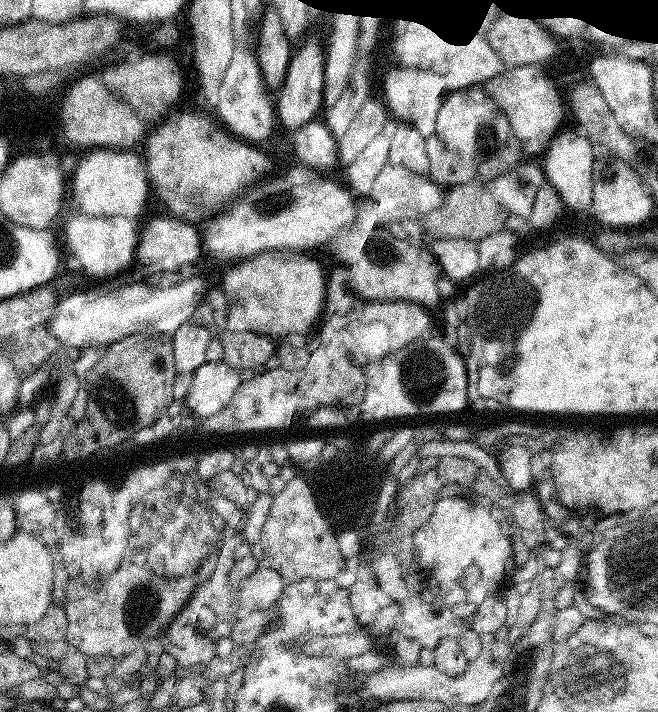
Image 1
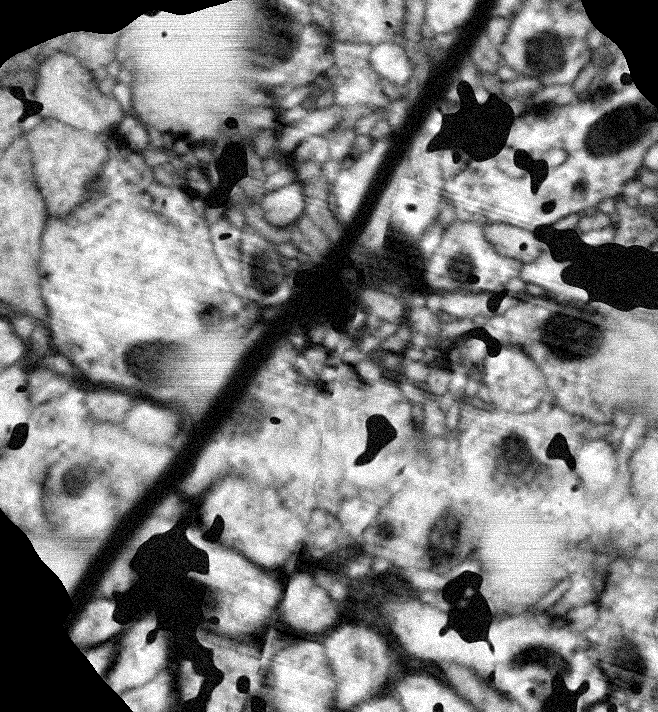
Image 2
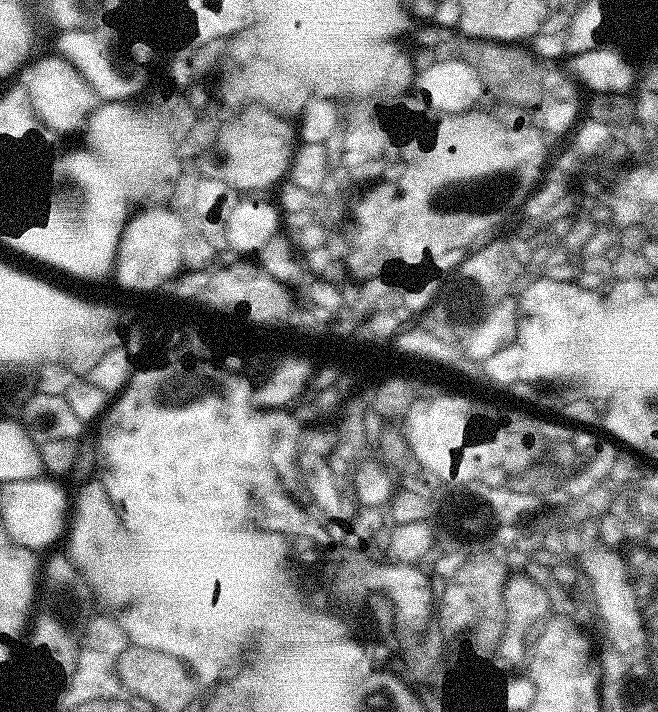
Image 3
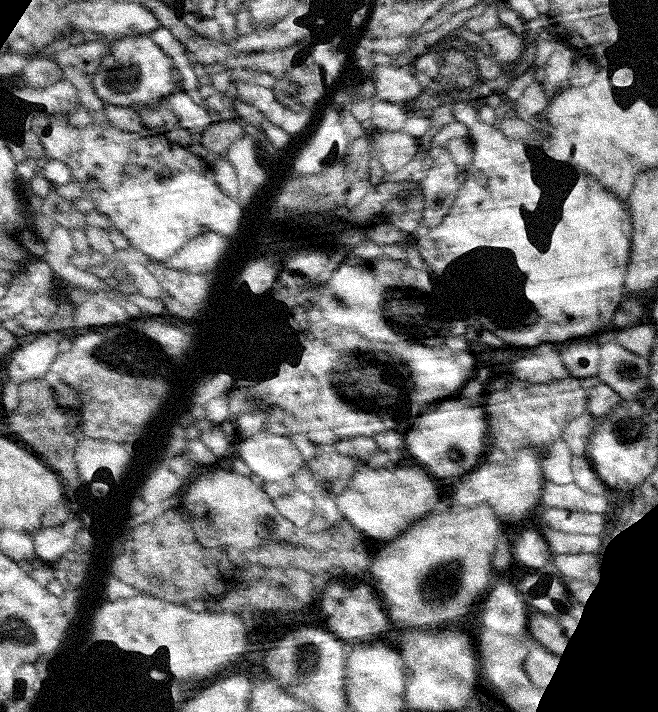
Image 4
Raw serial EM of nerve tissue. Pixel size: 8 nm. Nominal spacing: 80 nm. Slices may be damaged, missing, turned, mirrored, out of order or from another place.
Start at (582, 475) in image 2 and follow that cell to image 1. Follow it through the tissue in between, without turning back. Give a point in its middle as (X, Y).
(32, 512)

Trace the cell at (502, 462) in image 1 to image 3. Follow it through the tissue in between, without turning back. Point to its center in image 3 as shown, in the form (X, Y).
(372, 486)

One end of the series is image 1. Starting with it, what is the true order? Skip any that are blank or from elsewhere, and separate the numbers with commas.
1, 2, 4, 3

